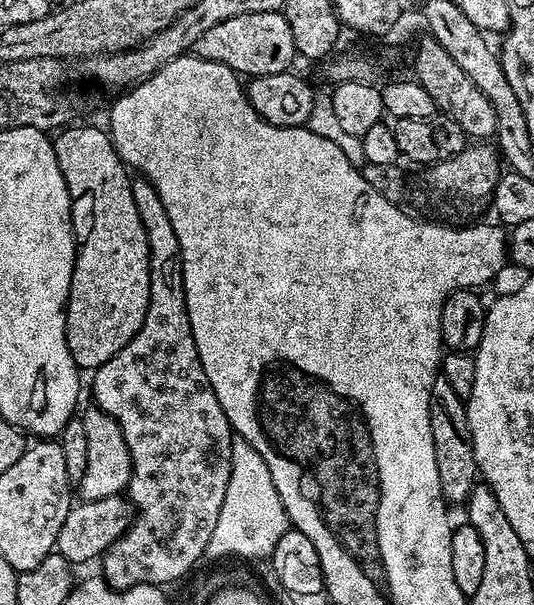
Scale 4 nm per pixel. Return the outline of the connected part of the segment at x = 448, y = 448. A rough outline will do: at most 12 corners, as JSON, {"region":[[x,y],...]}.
{"region":[[438,377],[429,419],[446,503],[479,482],[466,403]]}

